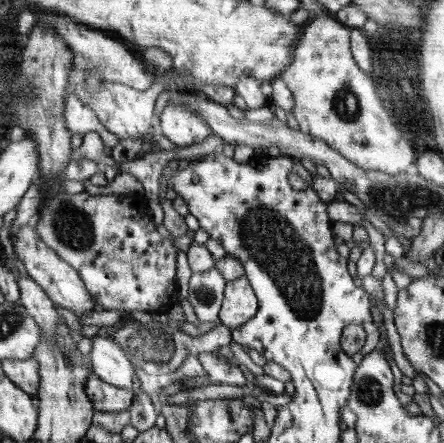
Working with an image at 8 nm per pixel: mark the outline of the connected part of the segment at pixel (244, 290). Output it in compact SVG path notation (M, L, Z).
M246 277L227 283L219 319L230 331L238 330L258 314L258 297L252 289Z

